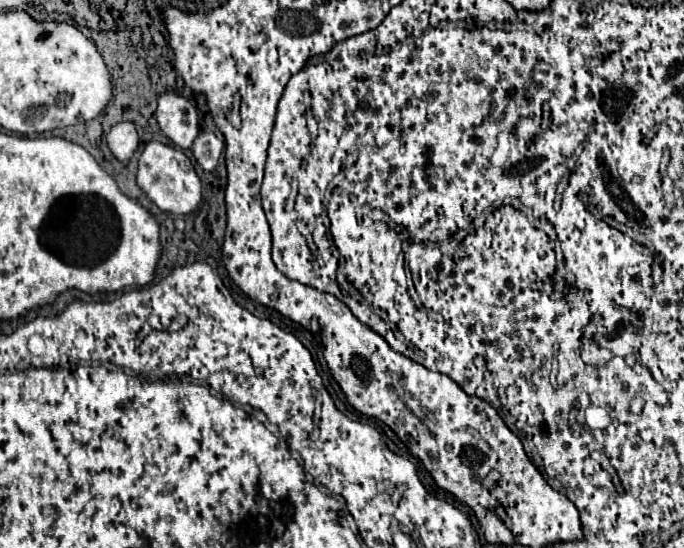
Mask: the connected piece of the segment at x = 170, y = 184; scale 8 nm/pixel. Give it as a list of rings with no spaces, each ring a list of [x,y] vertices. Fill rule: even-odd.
[[[148,143],[138,159],[138,173],[136,173],[138,187],[146,193],[146,197],[162,211],[174,215],[192,213],[202,201],[202,183],[192,167],[192,161],[186,153],[178,147],[170,147],[164,143]]]

